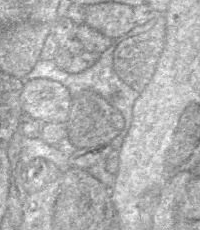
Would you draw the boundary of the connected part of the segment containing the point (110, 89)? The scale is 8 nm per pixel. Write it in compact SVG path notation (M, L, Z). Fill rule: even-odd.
M156 16L154 18L151 18L149 21L147 21L144 24L135 25L130 31L123 34L122 36L111 38L112 39L111 45L100 54L98 60L92 66L83 70L82 72L69 73L66 70L60 69L56 65L54 60L39 59L32 68L32 70L26 75L25 80L35 79L35 78L48 78L59 81L61 84L67 87L67 89L72 95L72 98L74 97L74 95L78 94L80 91L83 90L92 90L98 93L99 95L101 95L113 107L117 108L124 117L125 124L122 131L110 142L112 148L119 150L130 128L132 121L133 105L136 98L139 96L139 92L133 89L131 86L129 86L127 83L125 83L119 78L113 65L113 53L117 45L123 39L146 32L149 29L151 29L155 25L155 23L156 23Z

